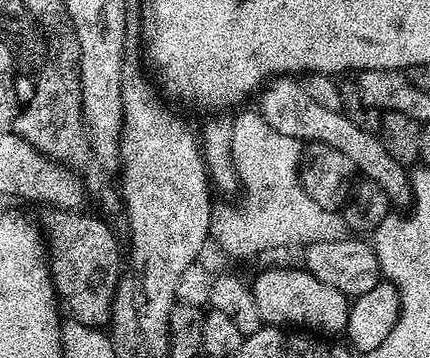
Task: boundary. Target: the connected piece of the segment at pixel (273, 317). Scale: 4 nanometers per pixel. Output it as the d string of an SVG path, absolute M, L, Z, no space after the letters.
M302 267L267 268L251 284L251 293L257 302L257 314L261 314L264 325L290 326L295 330L306 330L311 334L322 334L335 338L346 333L348 297L342 296L333 286L325 286L313 274Z

